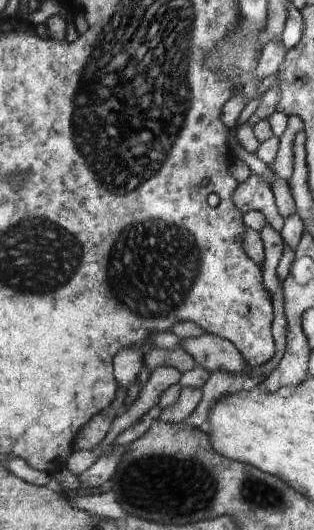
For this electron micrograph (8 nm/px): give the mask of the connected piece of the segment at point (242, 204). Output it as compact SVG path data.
M257 174L235 187L232 194L234 205L245 214L248 211L260 211L266 221L278 232L282 232L285 219L278 211L273 190Z

